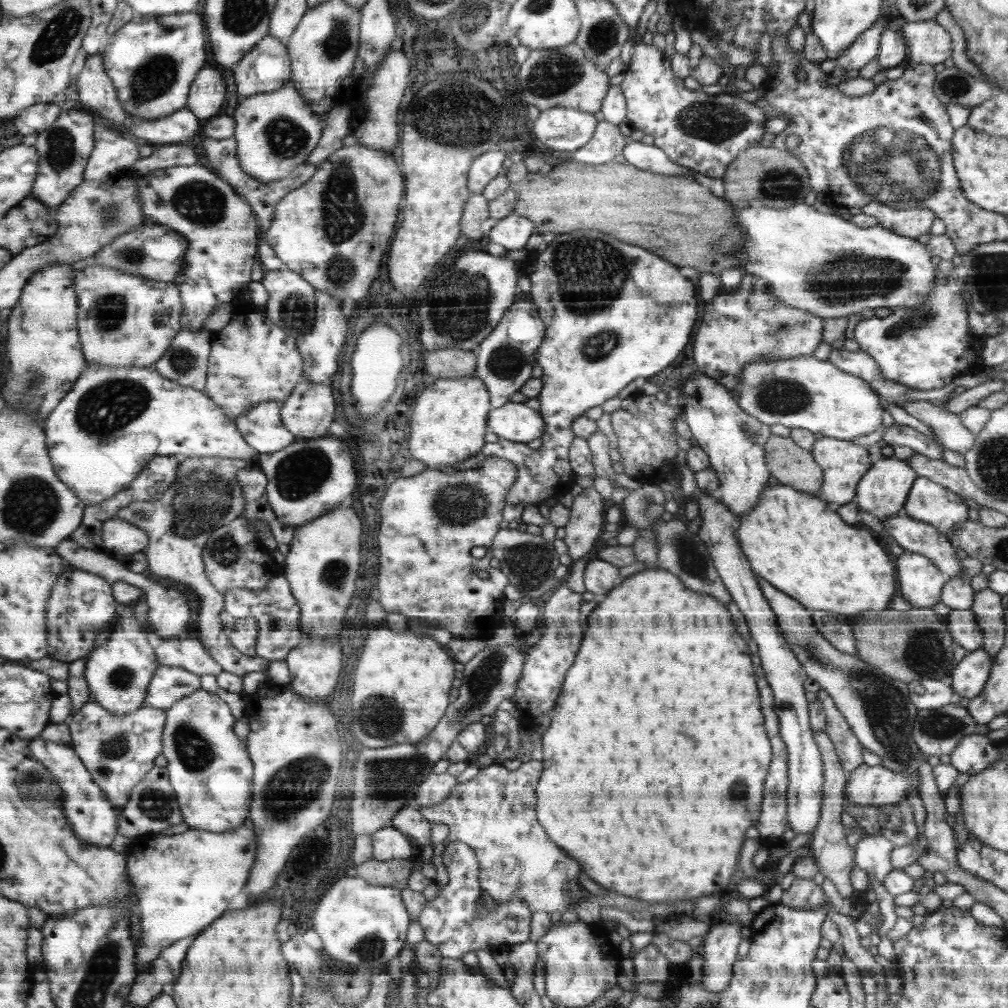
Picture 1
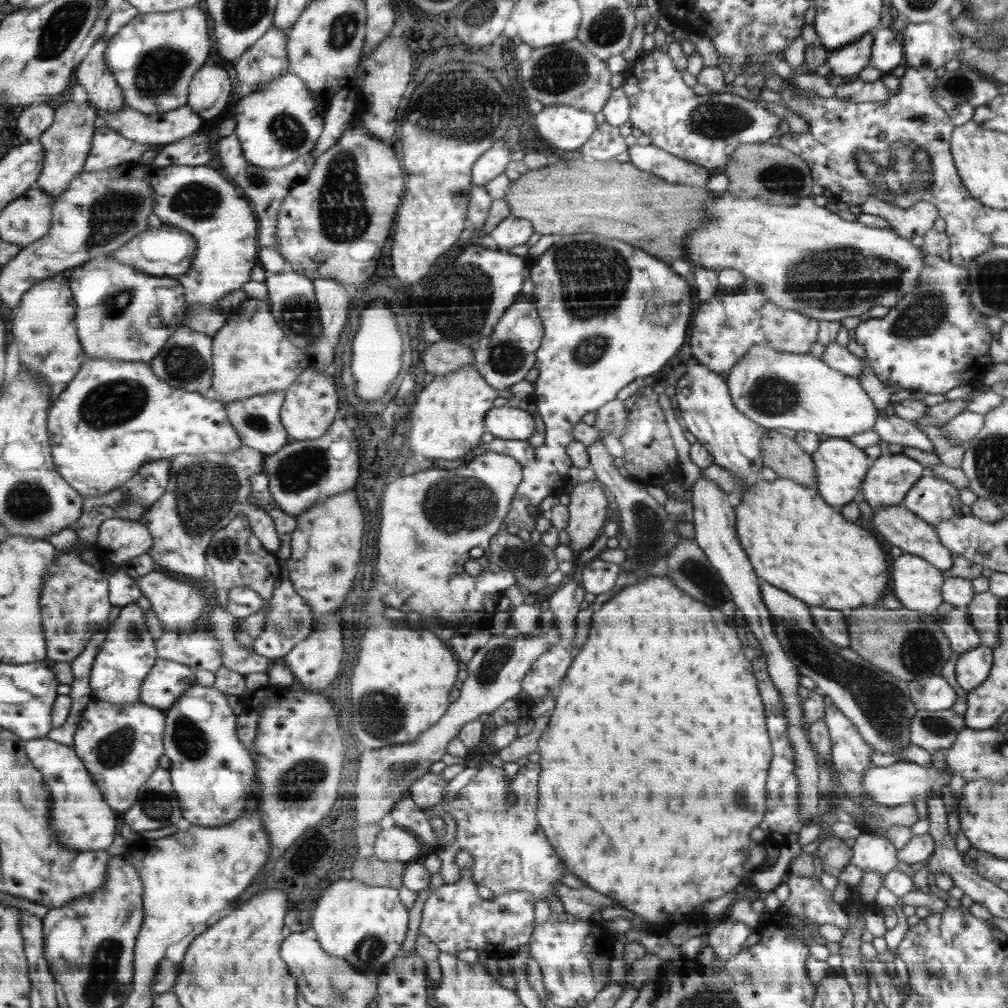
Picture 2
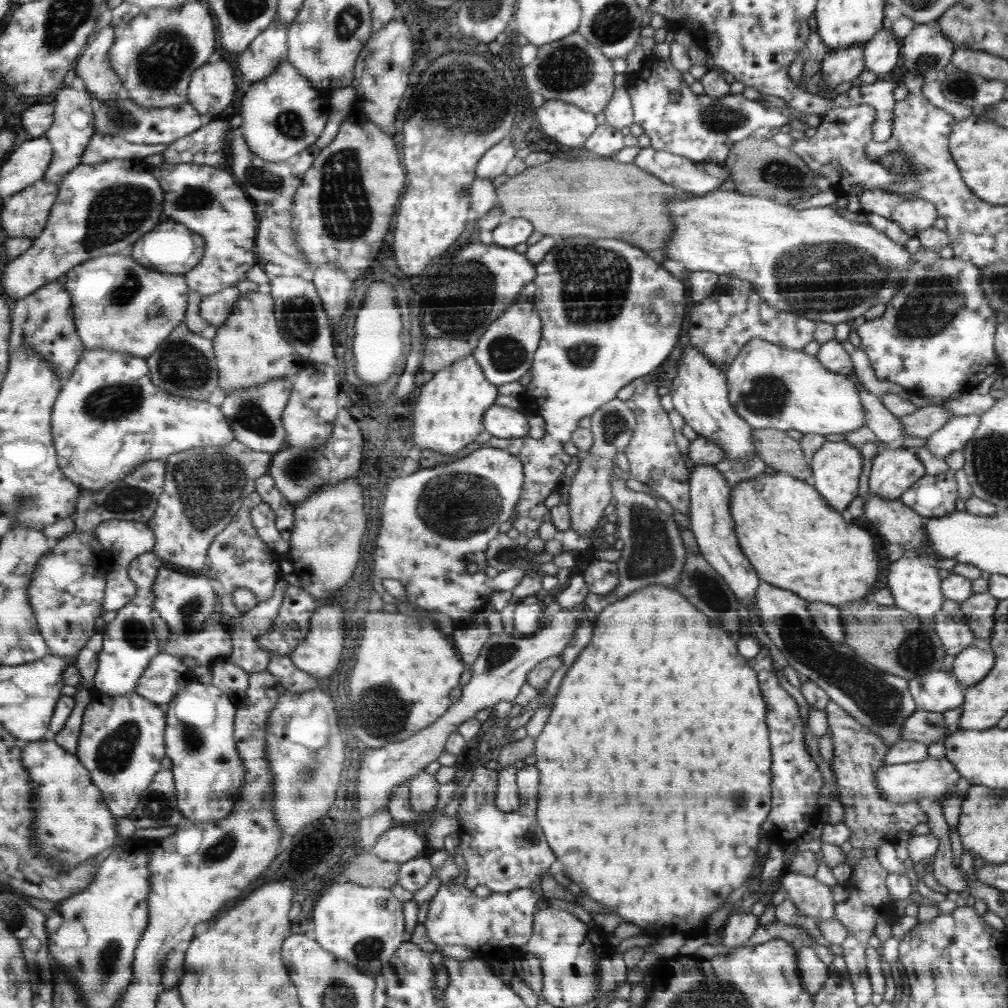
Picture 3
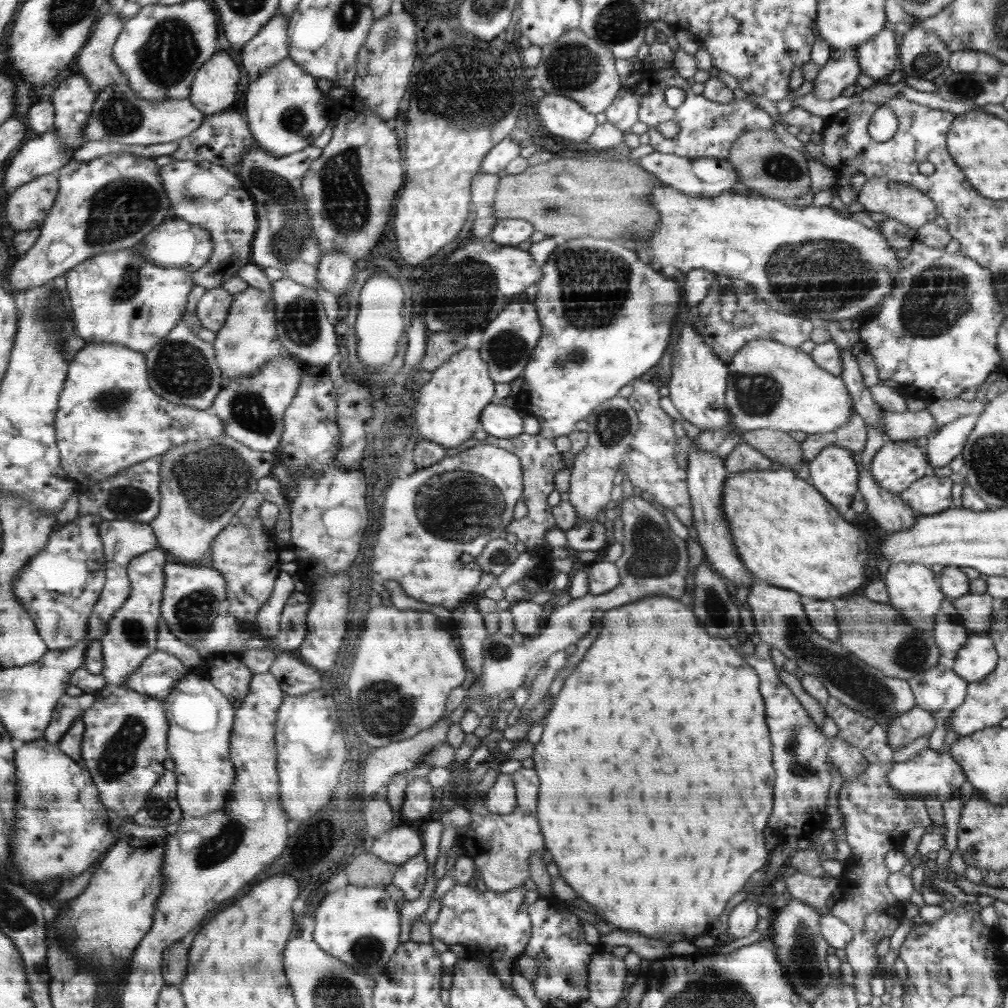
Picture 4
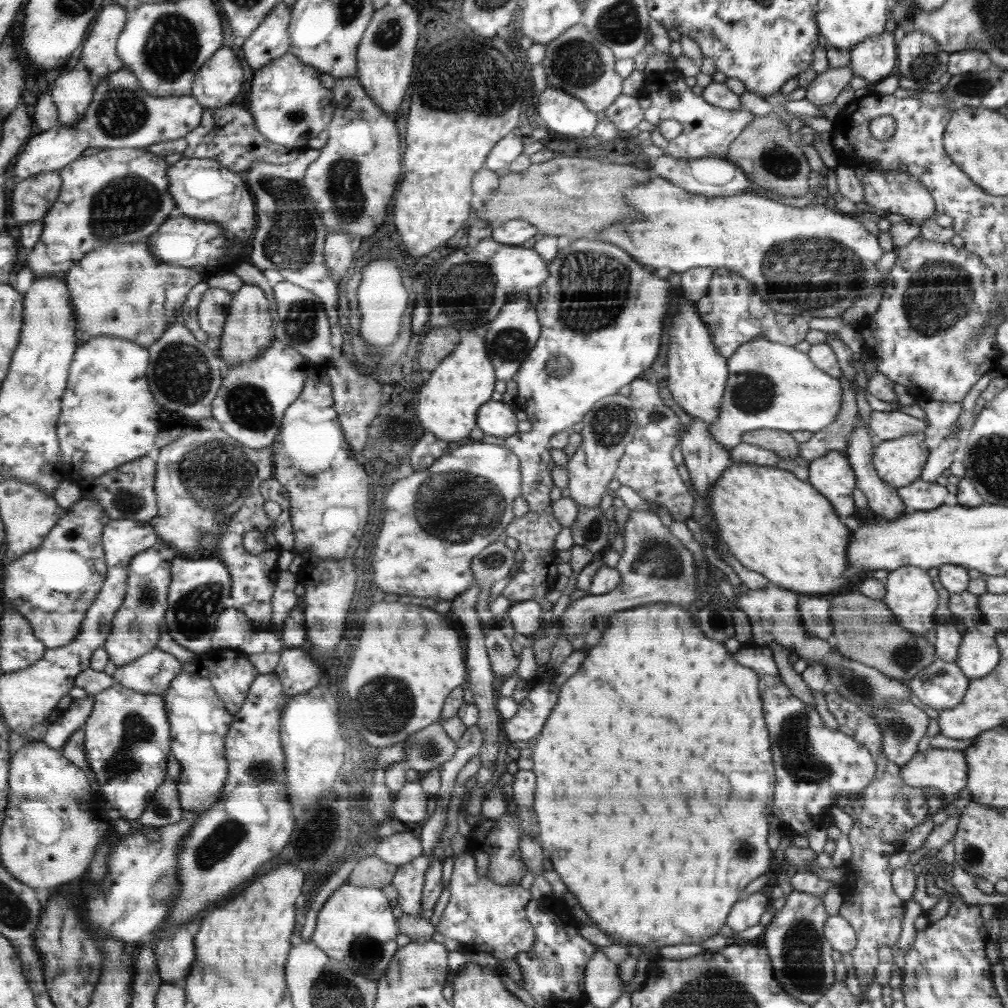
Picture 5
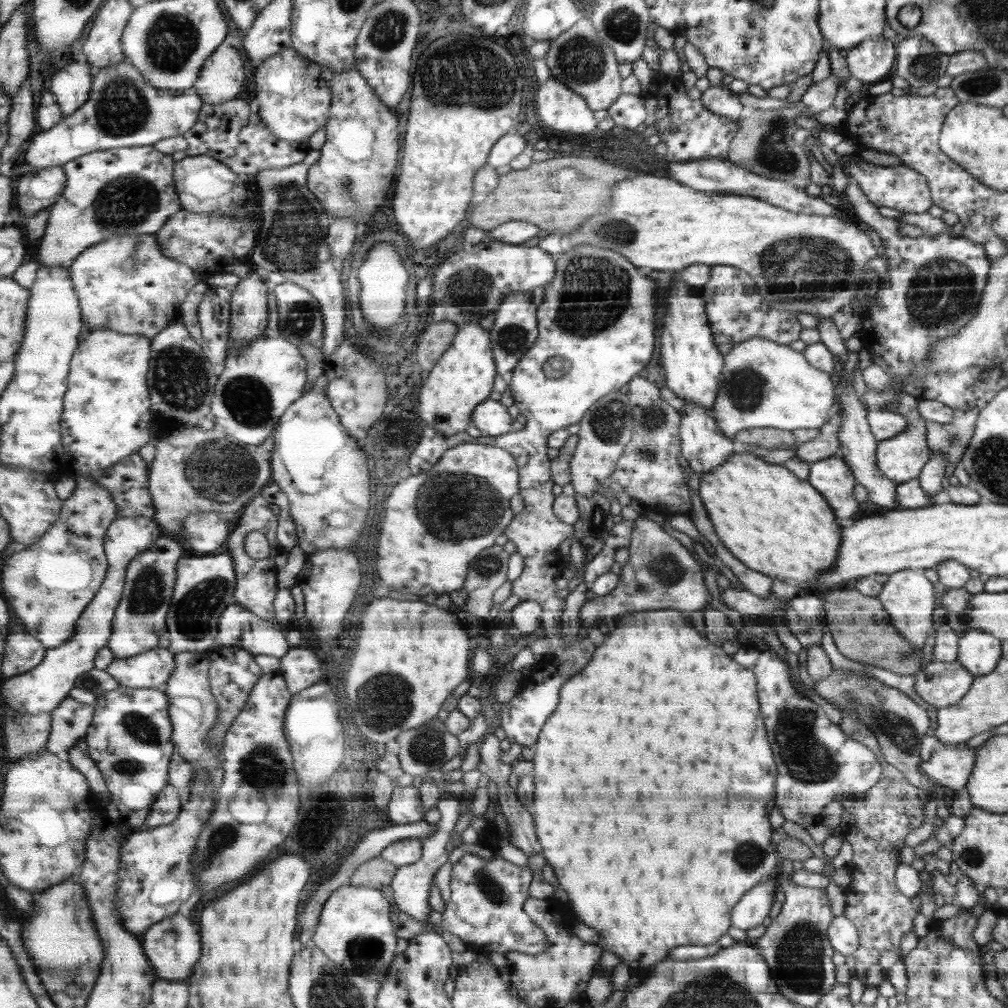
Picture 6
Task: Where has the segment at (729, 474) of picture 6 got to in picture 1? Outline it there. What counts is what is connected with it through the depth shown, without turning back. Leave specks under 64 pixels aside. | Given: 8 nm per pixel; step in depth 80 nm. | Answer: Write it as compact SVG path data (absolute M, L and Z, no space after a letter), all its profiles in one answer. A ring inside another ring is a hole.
M782 483L767 485L755 507L741 516L736 537L755 574L765 578L778 590L792 595L802 606L812 611L828 610L842 614L852 622L864 610L884 612L889 608L892 596L896 595L894 562L872 538L870 528L852 528L840 514L828 510L822 500L810 496L810 492L798 490L796 486Z

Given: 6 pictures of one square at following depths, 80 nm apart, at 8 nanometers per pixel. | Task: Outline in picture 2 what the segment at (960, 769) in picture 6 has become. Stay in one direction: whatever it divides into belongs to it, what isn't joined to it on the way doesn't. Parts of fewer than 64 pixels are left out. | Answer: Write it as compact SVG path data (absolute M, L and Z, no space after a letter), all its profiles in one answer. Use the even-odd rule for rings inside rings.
M891 762L889 766L873 766L868 769L864 780L862 780L862 789L866 791L866 797L878 804L886 806L898 806L906 803L916 803L928 800L930 792L940 794L942 786L950 786L952 780L952 770L950 775L940 774L938 769L932 767L920 767L914 762Z

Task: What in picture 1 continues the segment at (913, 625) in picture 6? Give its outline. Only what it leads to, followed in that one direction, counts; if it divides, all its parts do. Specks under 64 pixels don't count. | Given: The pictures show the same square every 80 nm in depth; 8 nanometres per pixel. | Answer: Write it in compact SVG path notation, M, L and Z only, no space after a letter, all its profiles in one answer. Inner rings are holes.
M905 551L896 562L902 597L918 609L932 608L934 604L940 603L940 590L946 578L931 559Z

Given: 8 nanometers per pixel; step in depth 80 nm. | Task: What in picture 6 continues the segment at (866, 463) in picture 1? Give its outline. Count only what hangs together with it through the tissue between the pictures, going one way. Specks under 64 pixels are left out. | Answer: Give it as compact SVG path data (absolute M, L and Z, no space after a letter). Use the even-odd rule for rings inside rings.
M834 454L811 463L806 480L821 491L838 518L850 518L858 510L858 501L852 496L854 477L845 459Z

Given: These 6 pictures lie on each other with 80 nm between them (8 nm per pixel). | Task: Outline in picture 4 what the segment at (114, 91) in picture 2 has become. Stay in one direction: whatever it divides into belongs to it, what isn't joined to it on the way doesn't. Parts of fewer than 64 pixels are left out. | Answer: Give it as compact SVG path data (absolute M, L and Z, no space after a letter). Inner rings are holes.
M109 6L99 19L97 29L78 55L78 73L87 78L96 93L117 82L122 72L113 58L113 46L125 28L124 18Z

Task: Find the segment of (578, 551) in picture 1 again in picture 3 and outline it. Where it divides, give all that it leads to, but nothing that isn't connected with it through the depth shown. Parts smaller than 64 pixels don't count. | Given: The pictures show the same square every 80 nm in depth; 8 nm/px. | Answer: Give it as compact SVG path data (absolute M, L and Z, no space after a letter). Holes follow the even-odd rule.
M616 397L613 401L607 402L601 406L597 413L591 416L590 430L593 436L593 445L583 455L578 456L580 469L578 473L571 479L571 486L568 488L569 506L571 509L572 525L570 529L588 536L598 526L600 518L604 516L606 506L612 500L612 466L618 450L626 449L634 430L637 428L637 414L630 406L621 399Z

